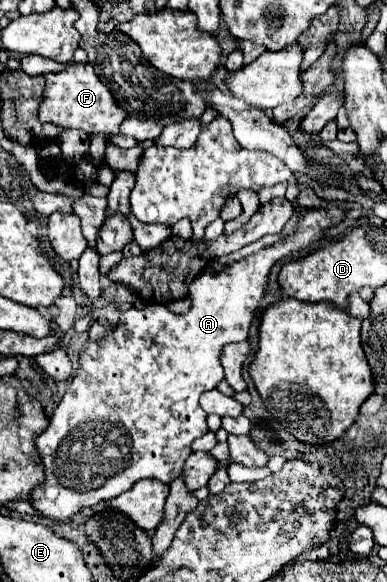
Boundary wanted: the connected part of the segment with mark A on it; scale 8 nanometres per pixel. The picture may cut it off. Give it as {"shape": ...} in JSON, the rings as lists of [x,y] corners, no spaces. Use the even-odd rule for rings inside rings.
{"shape":[[[333,204],[311,206],[301,218],[293,236],[267,246],[239,262],[233,262],[219,274],[203,272],[189,284],[191,308],[183,314],[171,312],[165,304],[147,304],[147,308],[129,308],[119,316],[119,328],[107,334],[99,342],[87,342],[81,352],[79,370],[73,376],[63,400],[57,404],[49,426],[35,436],[35,448],[45,466],[45,482],[31,490],[27,502],[39,516],[67,520],[79,514],[83,508],[91,508],[101,500],[117,498],[127,492],[137,480],[155,478],[163,484],[171,484],[181,468],[183,460],[191,454],[195,438],[207,434],[207,414],[199,406],[203,392],[213,390],[223,380],[223,346],[247,340],[247,332],[259,300],[265,294],[265,284],[273,264],[295,250],[309,248],[321,240],[321,230],[341,222],[345,210]]]}

